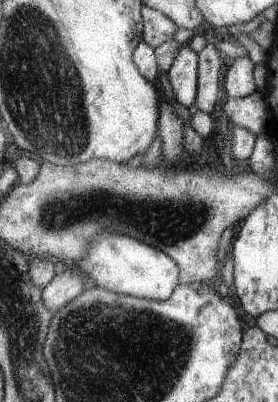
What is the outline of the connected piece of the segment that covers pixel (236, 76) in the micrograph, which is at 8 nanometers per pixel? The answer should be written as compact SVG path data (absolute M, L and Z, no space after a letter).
M246 56L234 59L228 69L224 88L229 98L242 98L255 92L255 79L253 79L254 61Z

